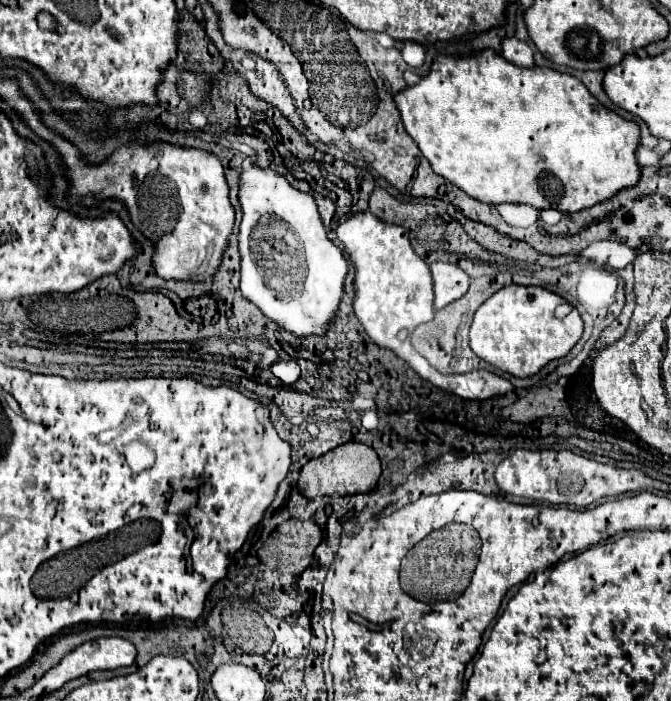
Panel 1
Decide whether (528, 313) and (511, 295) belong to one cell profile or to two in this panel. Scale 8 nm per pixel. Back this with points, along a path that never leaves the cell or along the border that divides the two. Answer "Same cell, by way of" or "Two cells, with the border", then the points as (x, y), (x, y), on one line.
Same cell, by way of (513, 308)

